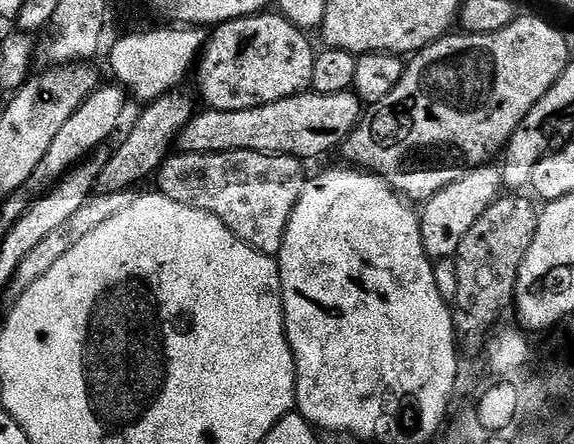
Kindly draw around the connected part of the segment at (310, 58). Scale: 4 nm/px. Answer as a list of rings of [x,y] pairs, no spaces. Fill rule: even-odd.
[[[265,10],[255,16],[243,16],[215,25],[213,32],[207,37],[207,43],[202,49],[202,59],[194,68],[196,84],[209,109],[217,112],[250,110],[263,104],[278,102],[282,98],[297,96],[311,85],[316,52],[308,41],[309,33],[291,24],[287,16]]]

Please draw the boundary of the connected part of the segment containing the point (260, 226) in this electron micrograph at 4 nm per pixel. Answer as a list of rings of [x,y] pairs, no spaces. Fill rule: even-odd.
[[[180,152],[169,155],[161,164],[160,171],[155,173],[154,181],[156,180],[155,187],[161,196],[174,198],[174,202],[189,204],[198,210],[214,214],[239,240],[276,258],[279,257],[294,206],[304,189],[306,173],[303,167],[305,165],[297,157],[277,156],[271,152]]]

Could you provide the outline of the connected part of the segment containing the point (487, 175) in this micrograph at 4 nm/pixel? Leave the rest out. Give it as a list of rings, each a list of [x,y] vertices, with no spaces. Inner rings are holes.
[[[487,164],[467,169],[455,180],[449,181],[446,187],[440,188],[438,194],[429,197],[419,213],[423,248],[429,259],[439,262],[455,257],[462,238],[485,210],[499,199],[502,189],[503,180],[499,165]]]

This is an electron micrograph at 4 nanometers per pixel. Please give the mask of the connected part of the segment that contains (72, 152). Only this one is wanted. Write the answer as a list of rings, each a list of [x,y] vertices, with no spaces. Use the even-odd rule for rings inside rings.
[[[100,86],[95,92],[90,93],[78,106],[76,112],[66,120],[65,125],[54,136],[49,149],[46,150],[45,157],[35,167],[34,174],[26,185],[27,191],[39,193],[55,185],[76,166],[74,164],[78,160],[96,149],[115,132],[124,112],[126,92],[120,86],[113,87]]]

